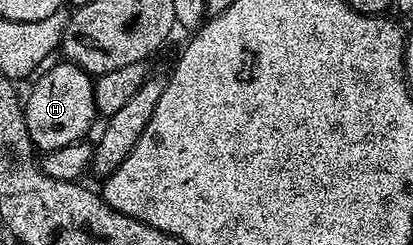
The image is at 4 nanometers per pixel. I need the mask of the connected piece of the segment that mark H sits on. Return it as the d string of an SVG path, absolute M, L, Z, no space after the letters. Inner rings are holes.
M59 63L49 72L41 71L35 77L36 85L23 101L24 117L30 130L30 138L41 153L81 143L87 137L84 135L91 130L92 123L98 120L93 77L74 63Z

